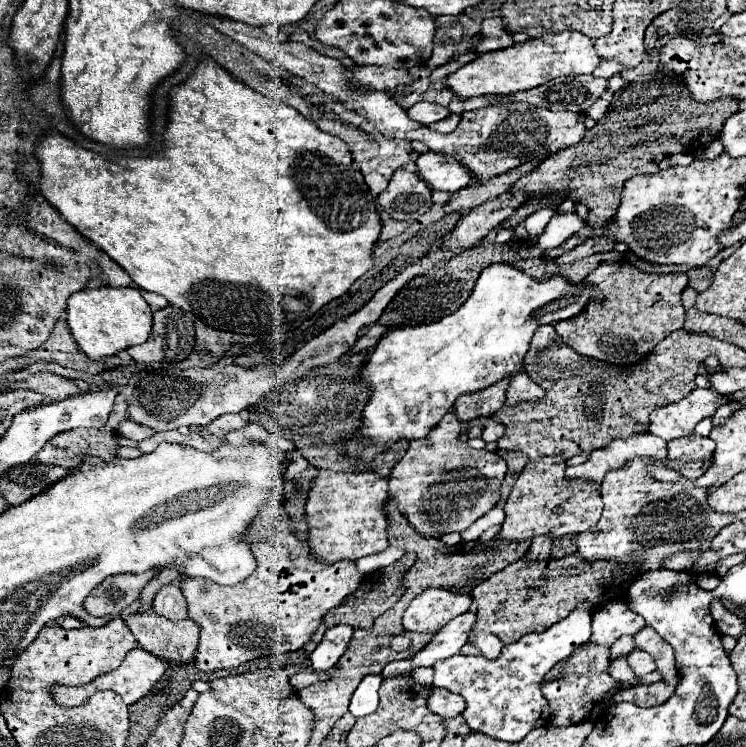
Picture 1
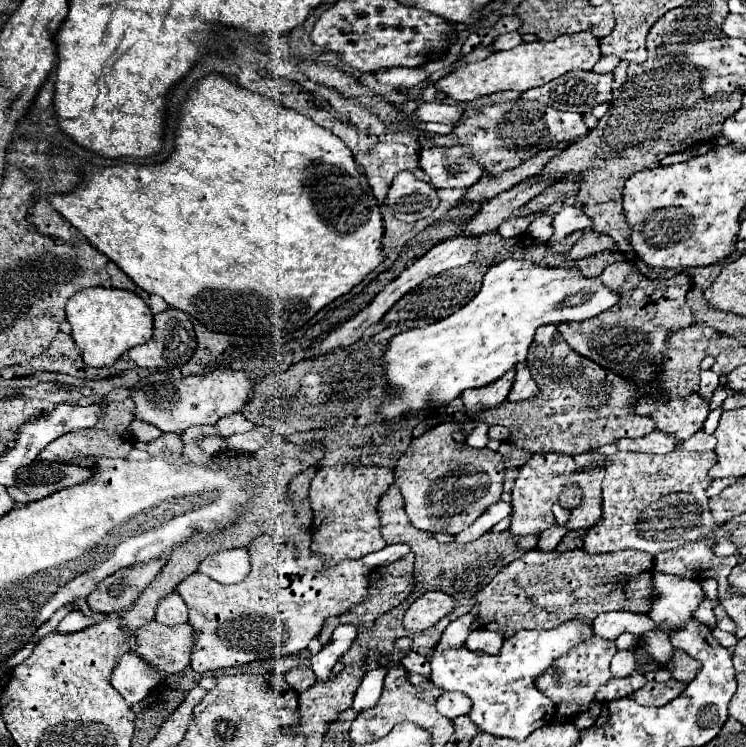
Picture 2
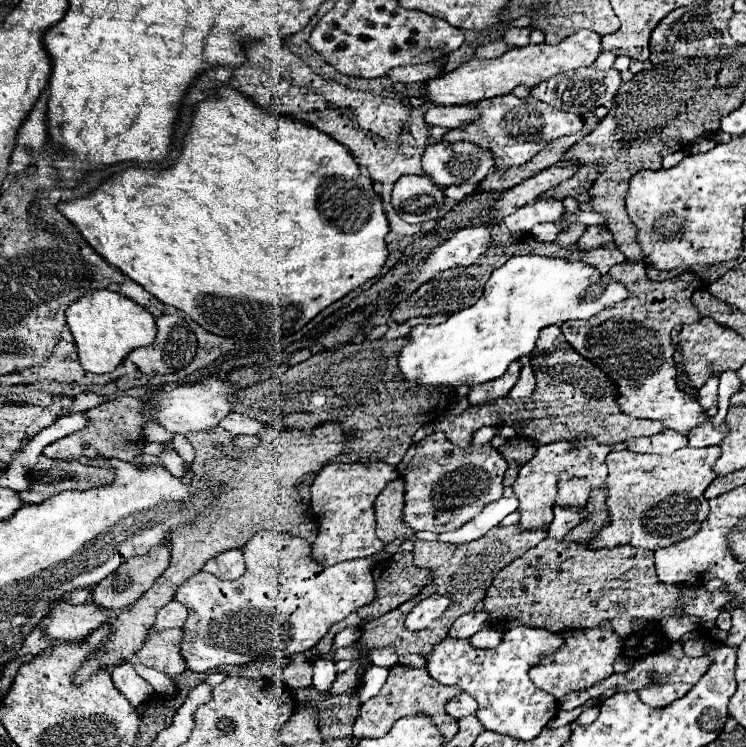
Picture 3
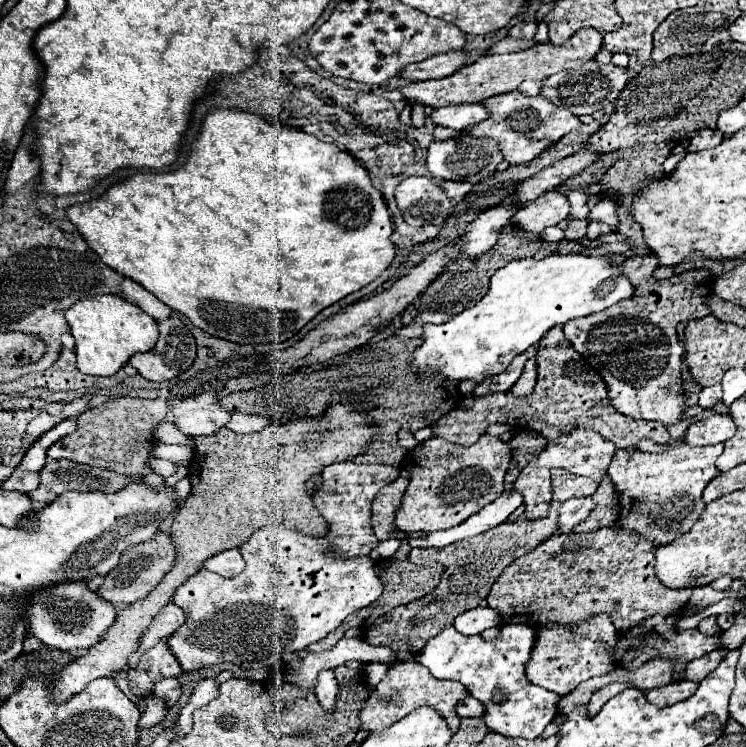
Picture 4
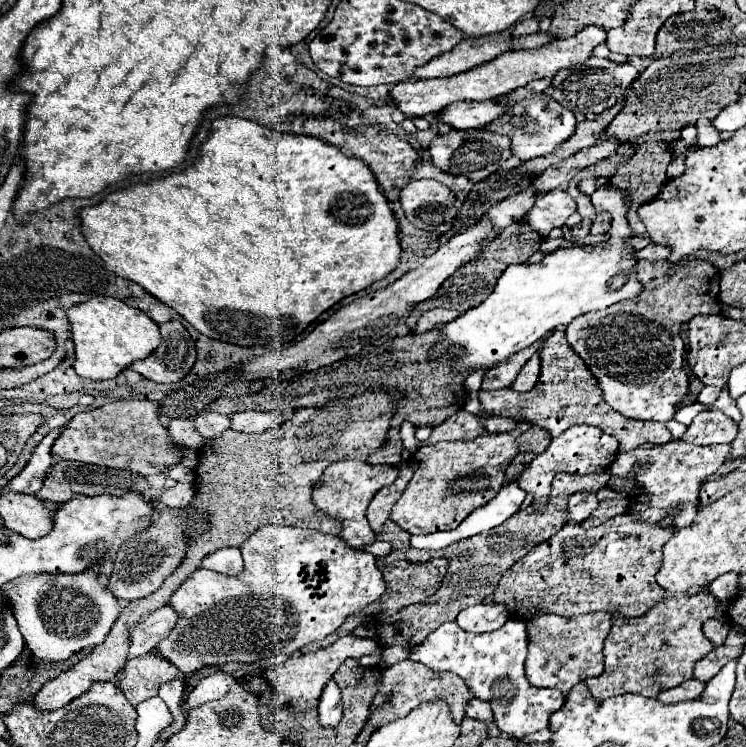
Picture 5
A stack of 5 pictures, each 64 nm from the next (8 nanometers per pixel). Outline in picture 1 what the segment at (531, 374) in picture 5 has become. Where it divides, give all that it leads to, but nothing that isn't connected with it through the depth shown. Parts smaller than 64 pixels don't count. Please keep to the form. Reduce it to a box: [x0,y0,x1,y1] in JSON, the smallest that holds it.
[506,372,544,406]

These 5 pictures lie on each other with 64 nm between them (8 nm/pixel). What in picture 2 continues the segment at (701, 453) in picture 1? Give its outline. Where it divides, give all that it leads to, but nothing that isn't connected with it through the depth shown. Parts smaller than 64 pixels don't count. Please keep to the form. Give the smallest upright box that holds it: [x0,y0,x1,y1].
[676,430,716,452]

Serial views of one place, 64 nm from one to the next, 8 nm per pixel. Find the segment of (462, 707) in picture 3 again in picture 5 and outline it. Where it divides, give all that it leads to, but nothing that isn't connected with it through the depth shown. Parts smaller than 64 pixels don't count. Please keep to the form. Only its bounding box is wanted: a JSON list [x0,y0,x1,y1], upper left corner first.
[466,700,492,722]

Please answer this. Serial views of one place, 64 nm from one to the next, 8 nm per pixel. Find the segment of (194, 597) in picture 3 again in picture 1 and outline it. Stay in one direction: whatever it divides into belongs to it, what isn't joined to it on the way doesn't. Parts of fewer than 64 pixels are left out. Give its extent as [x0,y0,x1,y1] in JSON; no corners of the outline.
[182,544,362,672]

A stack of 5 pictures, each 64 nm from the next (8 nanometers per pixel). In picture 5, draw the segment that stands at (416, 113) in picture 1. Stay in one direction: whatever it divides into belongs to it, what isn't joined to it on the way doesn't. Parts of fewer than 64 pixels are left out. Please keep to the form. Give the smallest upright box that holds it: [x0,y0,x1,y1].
[438,100,504,130]

